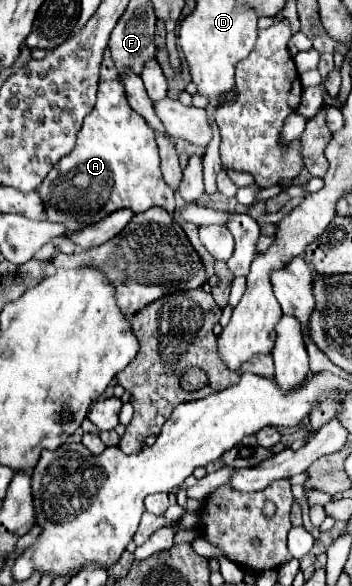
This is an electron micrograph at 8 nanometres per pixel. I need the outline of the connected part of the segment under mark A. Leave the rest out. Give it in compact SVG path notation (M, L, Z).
M121 80L99 84L97 104L93 112L85 116L83 128L77 134L77 146L55 164L55 168L37 188L37 194L45 204L47 220L63 224L67 228L67 234L79 232L85 226L103 220L119 208L131 208L135 214L153 206L163 206L169 212L175 210L175 194L167 188L167 184L163 184L163 176L159 172L159 152L155 134L147 128L145 120L127 104Z

